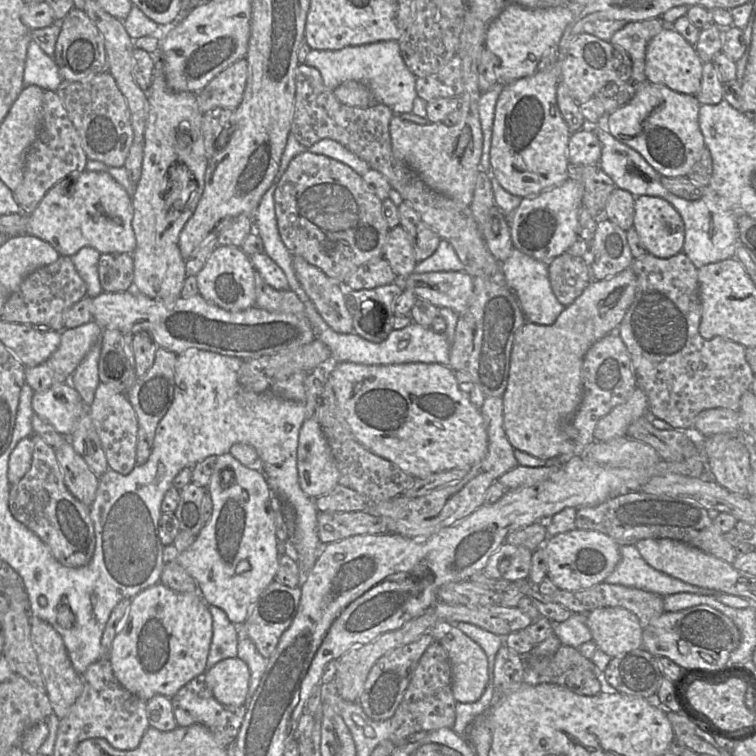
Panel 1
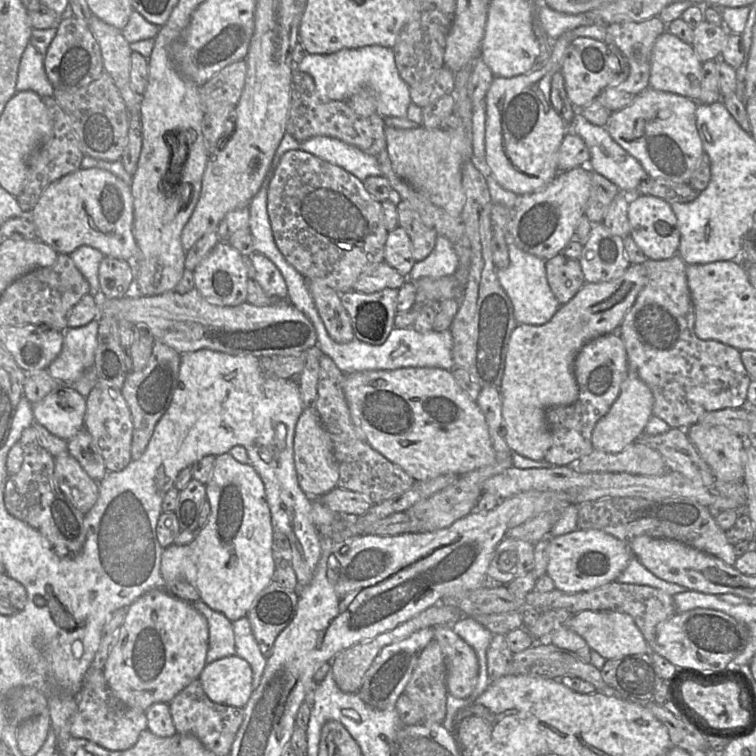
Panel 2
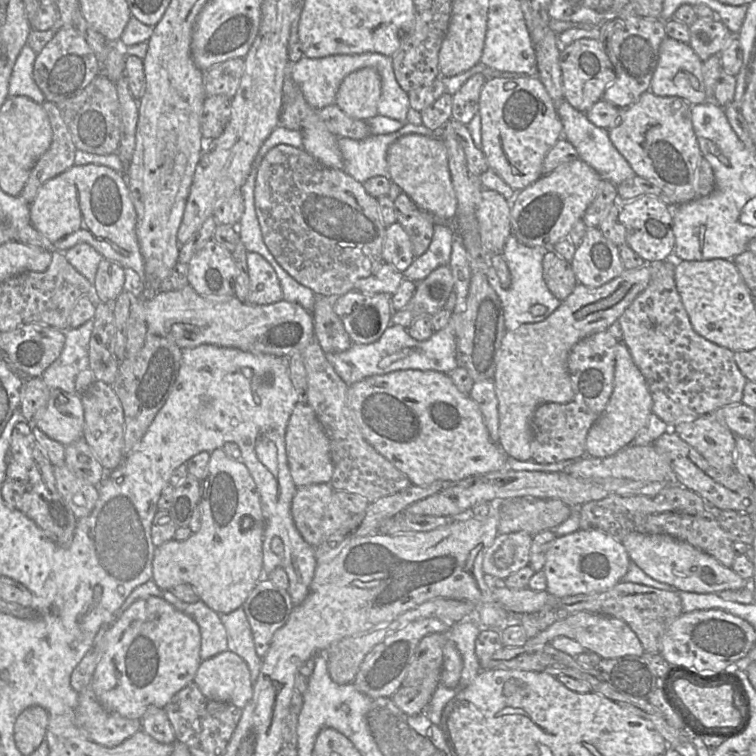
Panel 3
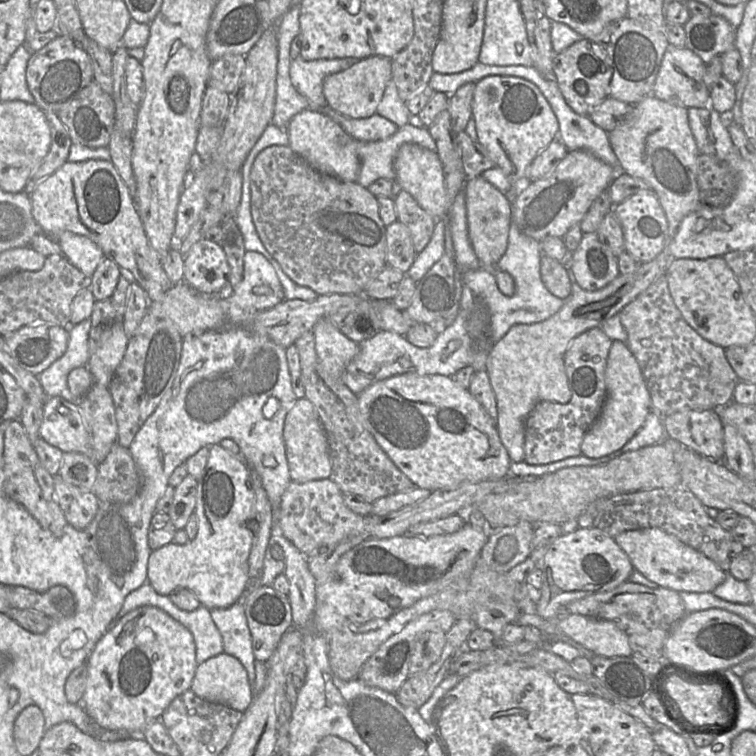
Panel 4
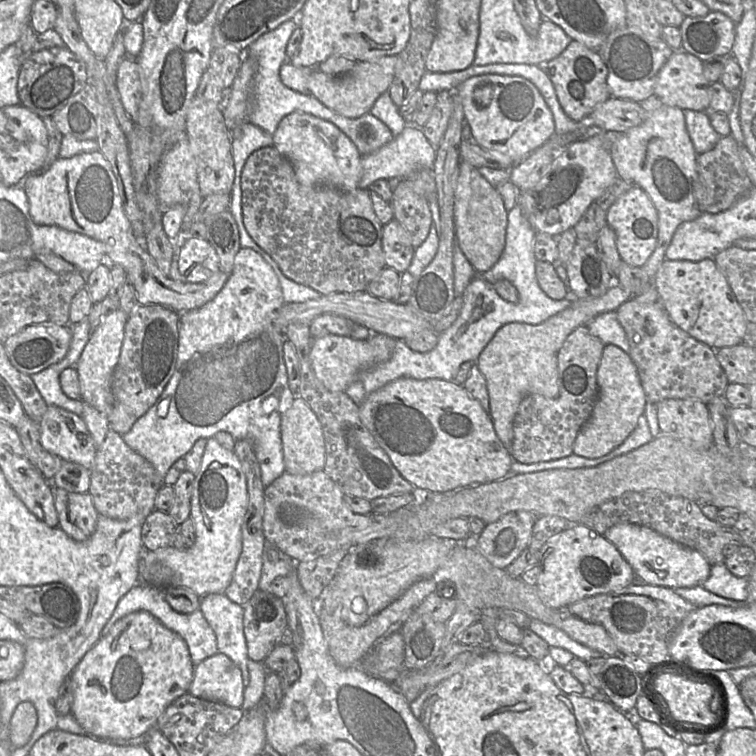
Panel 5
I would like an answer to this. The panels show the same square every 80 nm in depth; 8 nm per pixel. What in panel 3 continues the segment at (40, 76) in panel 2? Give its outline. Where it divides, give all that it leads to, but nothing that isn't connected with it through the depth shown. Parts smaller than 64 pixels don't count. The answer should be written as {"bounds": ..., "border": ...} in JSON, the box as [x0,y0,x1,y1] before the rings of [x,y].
{"bounds":[8,45,45,105],"border":[[[29,45],[23,46],[13,66],[8,96],[23,95],[42,105],[45,97],[33,78],[36,56],[37,53]]]}

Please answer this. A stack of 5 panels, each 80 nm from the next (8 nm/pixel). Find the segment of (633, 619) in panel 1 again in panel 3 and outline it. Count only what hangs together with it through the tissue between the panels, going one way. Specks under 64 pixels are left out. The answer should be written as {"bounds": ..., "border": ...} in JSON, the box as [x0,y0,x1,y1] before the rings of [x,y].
{"bounds":[524,611,645,658],"border":[[[586,611],[572,613],[563,620],[556,620],[535,637],[529,638],[524,647],[541,647],[549,644],[558,636],[573,639],[588,651],[592,651],[602,658],[618,658],[626,655],[642,656],[645,652],[637,635],[626,622],[612,616]]]}

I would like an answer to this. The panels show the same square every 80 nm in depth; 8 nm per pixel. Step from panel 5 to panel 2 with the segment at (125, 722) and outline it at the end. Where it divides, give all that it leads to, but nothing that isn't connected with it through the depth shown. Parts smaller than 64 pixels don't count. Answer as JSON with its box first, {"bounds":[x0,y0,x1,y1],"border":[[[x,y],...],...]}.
{"bounds":[103,588,209,711],"border":[[[154,588],[126,611],[103,668],[108,686],[125,706],[142,711],[154,703],[169,704],[206,666],[209,628],[193,604]]]}

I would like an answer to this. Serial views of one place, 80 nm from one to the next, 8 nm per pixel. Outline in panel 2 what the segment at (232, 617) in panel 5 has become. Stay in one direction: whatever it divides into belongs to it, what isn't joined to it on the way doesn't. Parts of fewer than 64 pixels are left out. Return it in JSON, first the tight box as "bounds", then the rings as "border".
{"bounds":[233,616,267,691],"border":[[[244,616],[233,623],[236,655],[245,659],[252,669],[253,691],[259,686],[267,658],[263,656],[254,637],[249,618]]]}

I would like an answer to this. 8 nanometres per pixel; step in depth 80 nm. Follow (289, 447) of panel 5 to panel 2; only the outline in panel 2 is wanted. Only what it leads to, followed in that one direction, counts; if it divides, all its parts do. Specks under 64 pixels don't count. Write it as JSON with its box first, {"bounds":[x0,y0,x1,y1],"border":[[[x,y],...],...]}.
{"bounds":[293,407,339,497],"border":[[[314,407],[304,409],[299,416],[293,450],[298,483],[308,497],[321,497],[337,486],[339,473],[333,455],[333,444]]]}

